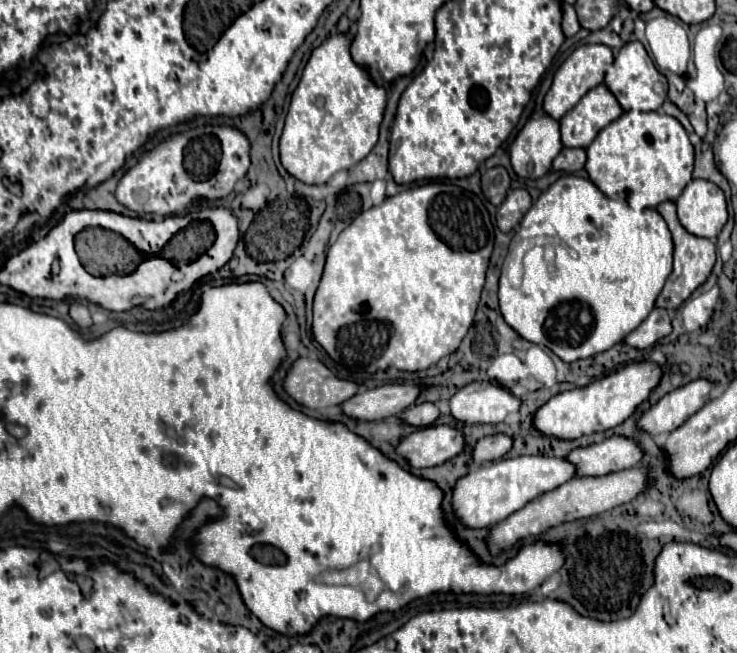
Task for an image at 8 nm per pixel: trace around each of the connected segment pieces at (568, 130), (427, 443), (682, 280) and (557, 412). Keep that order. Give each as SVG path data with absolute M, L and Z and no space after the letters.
M605 85L593 87L561 121L563 147L587 149L597 133L623 113L621 105Z
M435 425L413 431L397 443L395 451L403 459L407 459L411 467L423 469L445 463L447 459L459 455L463 447L465 439L461 431L449 425Z
M665 201L661 205L657 205L657 211L659 215L665 219L669 231L671 231L671 237L673 237L673 245L675 245L675 253L673 253L673 271L663 287L663 291L659 293L657 301L655 301L655 307L661 307L661 309L679 309L679 305L699 287L707 281L707 277L711 275L711 269L715 265L715 245L713 241L709 239L703 239L703 237L695 237L691 233L687 233L679 219L677 219L677 213L675 213L675 205L671 201Z
M643 361L643 363L631 363L625 365L623 369L589 383L587 387L577 387L571 391L557 393L551 397L545 405L541 405L531 421L531 425L545 437L555 437L555 439L577 439L583 435L599 433L613 429L621 425L631 413L641 405L649 393L657 387L661 381L663 369L655 361Z

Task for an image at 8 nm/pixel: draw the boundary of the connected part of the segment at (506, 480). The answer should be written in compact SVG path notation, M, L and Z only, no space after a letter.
M537 455L537 457L491 461L477 469L469 469L467 475L457 479L451 497L453 513L463 527L483 529L495 525L497 521L503 521L505 517L509 517L509 513L515 513L525 503L533 501L533 497L539 497L541 493L555 489L557 485L563 485L565 481L573 479L573 475L575 475L575 467L559 457Z

